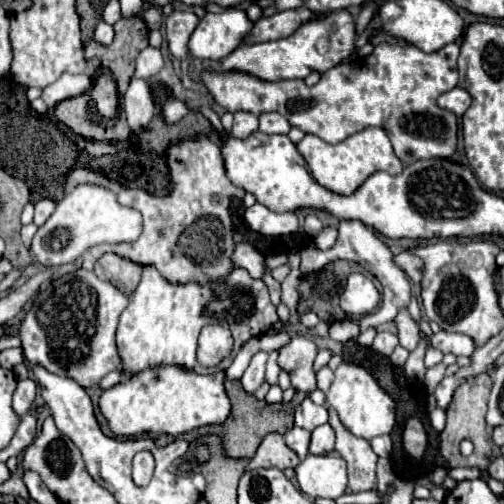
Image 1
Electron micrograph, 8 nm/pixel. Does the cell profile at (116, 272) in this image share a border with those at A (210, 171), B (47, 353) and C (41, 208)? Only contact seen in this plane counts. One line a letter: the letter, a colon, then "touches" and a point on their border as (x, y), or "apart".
A: touches (121, 258)
B: touches (110, 283)
C: apart

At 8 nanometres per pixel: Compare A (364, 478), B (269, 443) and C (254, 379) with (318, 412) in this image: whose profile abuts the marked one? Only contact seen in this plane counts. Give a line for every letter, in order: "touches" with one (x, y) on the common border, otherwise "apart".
A: touches (328, 415)
B: apart
C: apart

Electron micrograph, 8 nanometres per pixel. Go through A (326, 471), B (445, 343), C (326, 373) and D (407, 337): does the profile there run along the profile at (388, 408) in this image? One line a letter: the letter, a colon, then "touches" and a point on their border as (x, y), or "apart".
A: apart
B: apart
C: touches (331, 383)
D: apart

